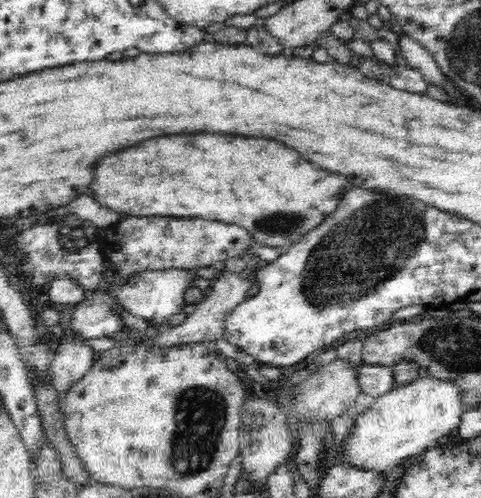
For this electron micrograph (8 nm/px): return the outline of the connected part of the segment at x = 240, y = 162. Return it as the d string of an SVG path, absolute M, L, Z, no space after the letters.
M172 134L144 140L96 162L92 196L109 210L121 216L168 216L220 220L247 230L262 246L290 247L308 228L314 228L336 208L336 200L348 192L352 184L336 172L314 168L300 154L282 142L264 138L246 138L230 134Z

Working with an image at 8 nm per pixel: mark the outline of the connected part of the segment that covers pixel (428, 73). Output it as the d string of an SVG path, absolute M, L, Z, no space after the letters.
M401 33L398 46L411 68L418 69L428 83L442 88L446 76L428 49L413 38Z

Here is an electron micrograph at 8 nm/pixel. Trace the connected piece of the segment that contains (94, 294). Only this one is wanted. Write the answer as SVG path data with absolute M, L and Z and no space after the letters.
M85 291L86 299L76 305L73 312L70 329L83 339L99 339L113 337L120 331L126 331L117 309L120 305L114 303L108 294L100 291Z

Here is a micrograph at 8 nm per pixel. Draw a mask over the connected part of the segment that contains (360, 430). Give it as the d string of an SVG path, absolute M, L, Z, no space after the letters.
M416 378L408 384L394 386L383 395L377 396L371 407L356 418L352 432L344 442L344 454L348 456L348 464L360 470L388 473L399 467L410 456L417 456L426 451L428 447L436 446L436 442L443 436L454 436L460 426L463 410L461 407L461 394L459 388L446 380L429 378Z

